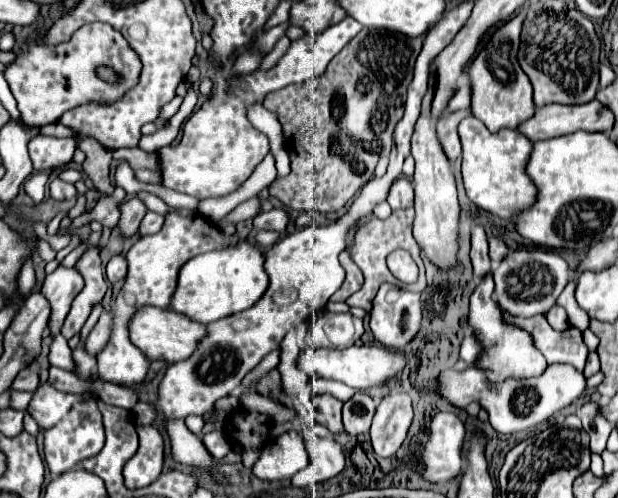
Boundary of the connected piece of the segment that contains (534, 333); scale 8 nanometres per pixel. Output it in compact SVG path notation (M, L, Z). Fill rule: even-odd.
M501 308L501 312L503 312L503 320L505 320L507 324L513 324L515 328L521 328L521 330L529 330L529 336L533 338L533 346L545 356L547 362L569 362L569 364L573 364L577 370L583 370L585 360L587 360L587 346L585 346L585 342L583 342L583 336L581 336L581 330L579 330L579 328L573 328L573 326L571 326L571 328L567 328L567 330L563 330L563 332L557 332L557 330L553 330L553 328L547 324L545 316L519 318L519 316L509 316L509 312L505 312L503 308Z

